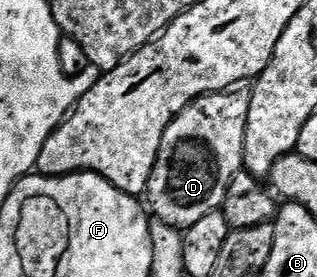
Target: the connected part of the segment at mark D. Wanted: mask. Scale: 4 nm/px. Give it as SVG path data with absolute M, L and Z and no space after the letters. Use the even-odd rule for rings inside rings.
M244 90L200 96L166 126L146 193L147 207L155 219L183 230L194 226L204 215L223 209L226 190L230 190L234 174L244 167L250 95L240 91Z

